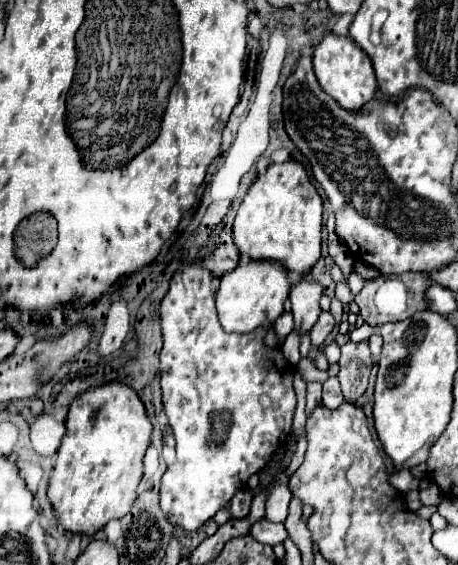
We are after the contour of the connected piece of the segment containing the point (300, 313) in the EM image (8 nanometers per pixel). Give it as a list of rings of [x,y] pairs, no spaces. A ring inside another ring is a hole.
[[[309,274],[303,276],[293,288],[291,288],[291,304],[293,304],[293,316],[295,316],[295,328],[303,332],[311,330],[313,324],[317,322],[321,308],[319,308],[319,298],[323,296],[323,286],[313,280]]]

